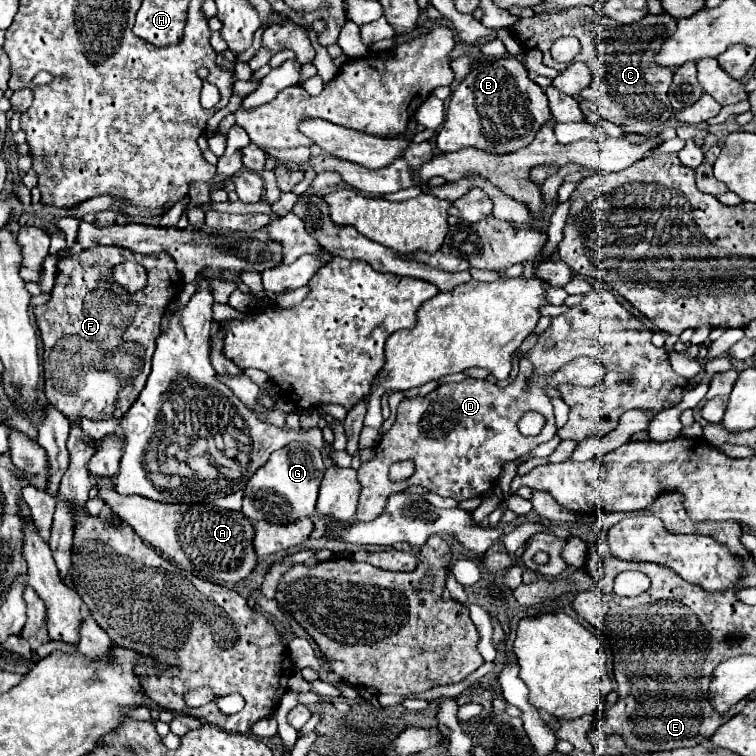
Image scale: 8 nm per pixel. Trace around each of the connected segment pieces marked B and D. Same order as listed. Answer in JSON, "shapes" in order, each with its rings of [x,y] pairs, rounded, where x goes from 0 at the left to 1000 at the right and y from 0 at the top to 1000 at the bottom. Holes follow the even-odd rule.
{"shapes":[[[[683,77],[632,82],[598,122],[590,146],[590,161],[577,180],[577,193],[582,201],[630,193],[646,201],[667,204],[698,193],[714,167],[728,156],[722,124],[698,103],[690,82]]],[[[688,474],[688,492],[672,511],[661,513],[646,503],[616,500],[606,508],[585,508],[566,524],[534,526],[526,537],[519,566],[497,587],[497,606],[481,611],[474,622],[479,640],[476,667],[471,688],[495,688],[508,677],[511,659],[521,651],[532,651],[540,643],[558,643],[574,653],[595,656],[601,661],[619,661],[638,656],[648,648],[669,611],[677,611],[712,587],[725,585],[735,574],[730,526],[720,519],[722,511],[738,513],[741,508],[783,511],[799,500],[799,487],[783,474],[762,474],[751,484],[720,503],[706,503],[704,513],[698,503],[704,497],[704,481],[698,474]],[[696,545],[714,545],[722,553],[712,577],[698,579],[685,569],[685,558]],[[545,608],[550,614],[548,627],[532,638],[519,638],[513,622],[519,614]]]]}

